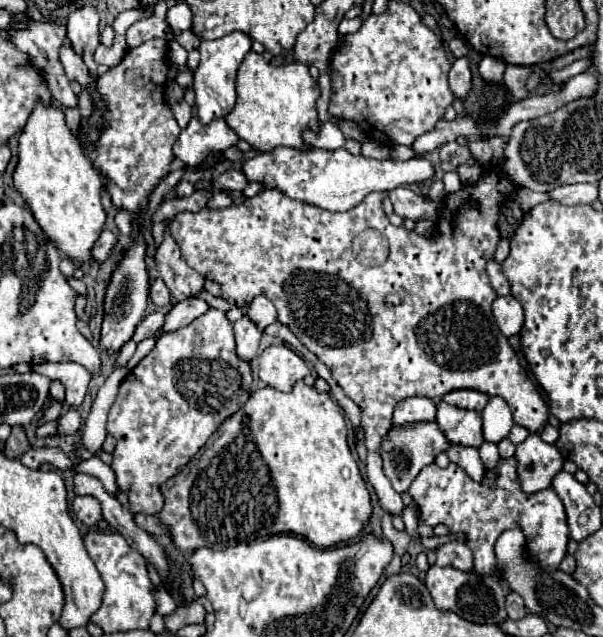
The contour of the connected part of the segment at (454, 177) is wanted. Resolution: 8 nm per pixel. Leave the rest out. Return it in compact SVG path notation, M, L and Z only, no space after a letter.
M448 171L448 173L444 173L442 181L444 181L444 195L450 195L450 193L456 193L456 191L462 189L462 183L458 179L458 173Z

